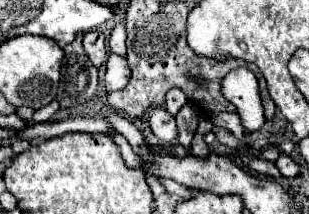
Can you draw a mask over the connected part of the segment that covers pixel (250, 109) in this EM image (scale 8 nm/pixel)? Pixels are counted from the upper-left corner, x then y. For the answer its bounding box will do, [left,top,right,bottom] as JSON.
[221,68,265,132]

